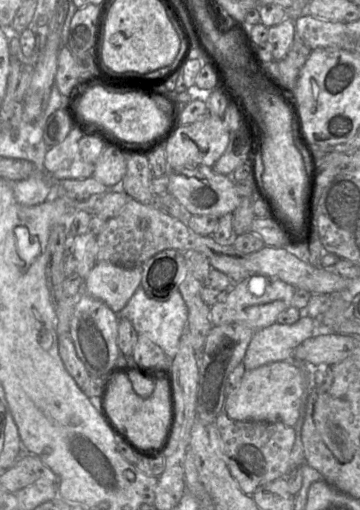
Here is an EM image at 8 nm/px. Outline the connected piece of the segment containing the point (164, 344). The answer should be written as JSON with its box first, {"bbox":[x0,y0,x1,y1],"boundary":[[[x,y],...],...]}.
{"bbox":[117,286,188,361],"boundary":[[[140,286],[127,305],[117,314],[119,318],[128,319],[138,334],[146,335],[157,344],[170,361],[176,356],[182,334],[187,327],[188,309],[179,291],[176,291],[166,301],[158,301],[148,297]]]}

